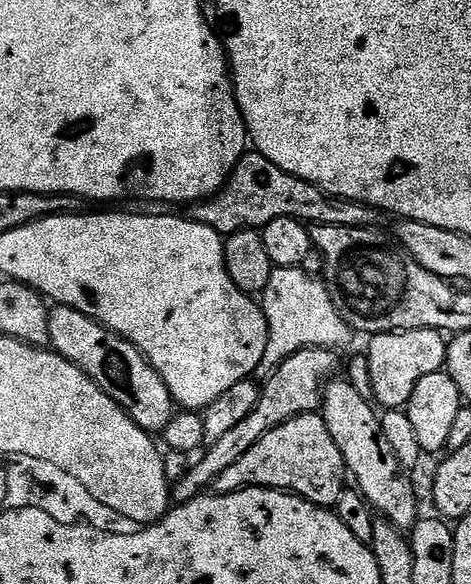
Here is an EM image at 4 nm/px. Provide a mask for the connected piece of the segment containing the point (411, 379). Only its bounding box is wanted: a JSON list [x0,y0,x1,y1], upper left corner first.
[368,328,447,410]

